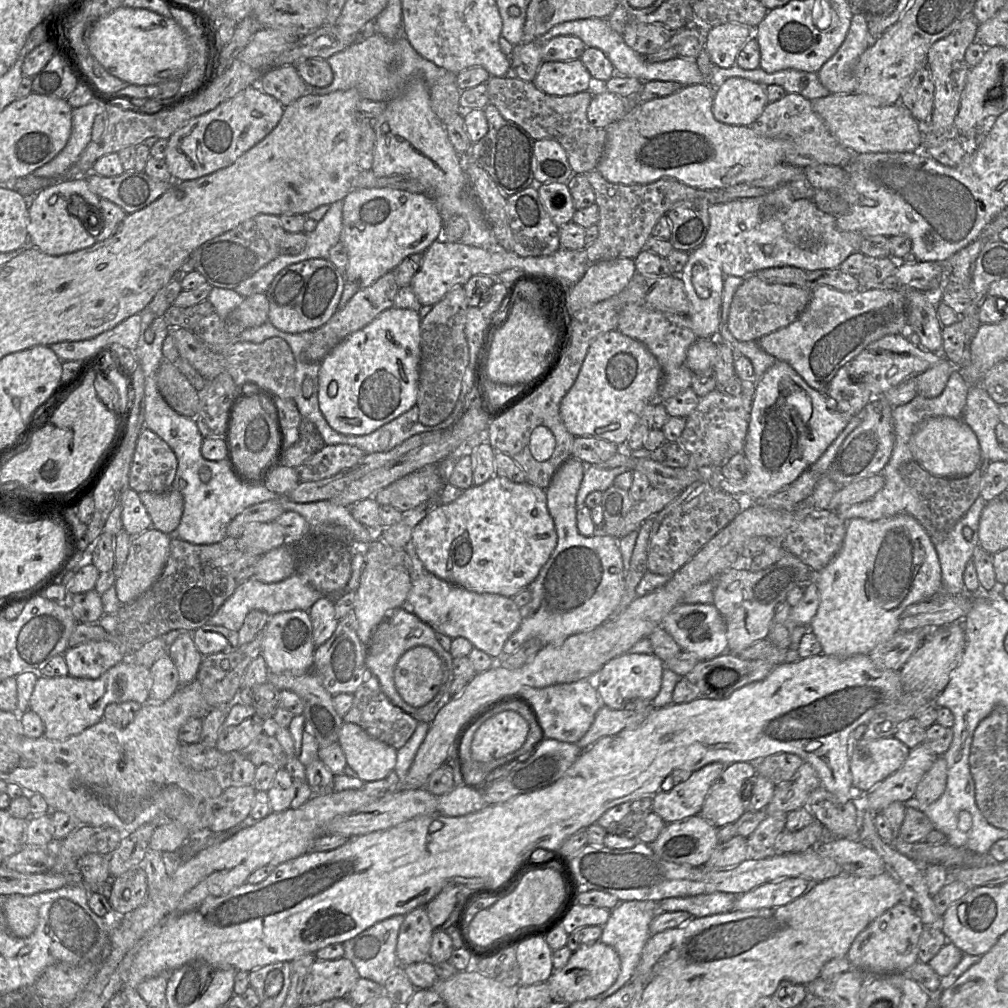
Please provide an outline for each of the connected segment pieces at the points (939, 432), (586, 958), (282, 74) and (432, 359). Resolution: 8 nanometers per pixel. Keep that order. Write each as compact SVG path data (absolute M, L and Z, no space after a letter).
M930 417L916 429L909 441L909 448L916 461L930 474L941 478L961 478L974 472L981 460L978 439L962 420L950 417Z
M599 940L574 951L562 969L553 971L547 984L553 1001L573 1003L596 998L612 986L619 973L620 958L617 952Z
M296 65L266 70L258 82L258 87L280 101L284 107L312 92L311 88L300 77Z
M456 286L421 319L416 406L419 422L425 426L435 426L443 422L458 401L469 363L469 349L464 332L468 307L463 286Z

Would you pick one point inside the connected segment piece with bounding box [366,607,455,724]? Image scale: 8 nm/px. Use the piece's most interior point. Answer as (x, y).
(401, 630)

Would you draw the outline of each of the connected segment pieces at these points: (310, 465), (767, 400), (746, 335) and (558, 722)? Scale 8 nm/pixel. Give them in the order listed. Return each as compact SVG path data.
M325 445L295 467L295 472L300 482L323 480L355 466L365 455L355 446Z
M776 360L756 383L743 450L747 473L741 480L723 479L721 489L730 495L743 493L749 495L752 500L757 500L791 484L822 456L852 419L847 412L837 409L837 403L839 402L811 388L788 363Z
M756 275L744 278L734 293L728 315L728 330L738 341L759 340L761 337L793 323L811 298L811 291L797 286L769 284Z
M594 678L544 688L523 686L519 692L529 699L540 718L547 737L567 743L577 743L587 733L596 713L603 705Z

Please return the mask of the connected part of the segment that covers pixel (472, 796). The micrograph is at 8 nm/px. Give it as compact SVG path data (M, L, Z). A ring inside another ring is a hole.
M457 785L445 795L437 797L438 812L445 816L459 817L475 813L488 805L479 789Z

